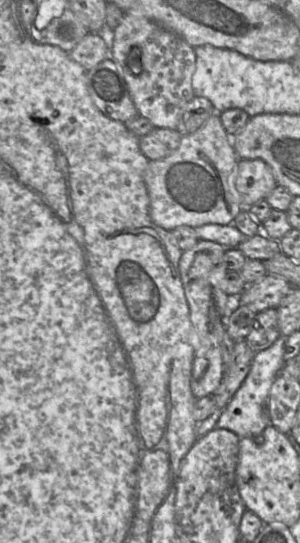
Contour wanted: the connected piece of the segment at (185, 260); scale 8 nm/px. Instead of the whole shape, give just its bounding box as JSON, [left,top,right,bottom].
[179,240,239,399]

